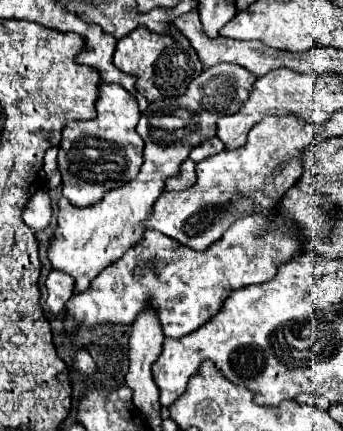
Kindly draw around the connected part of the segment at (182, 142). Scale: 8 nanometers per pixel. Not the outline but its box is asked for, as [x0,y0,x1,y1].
[48,62,256,294]

